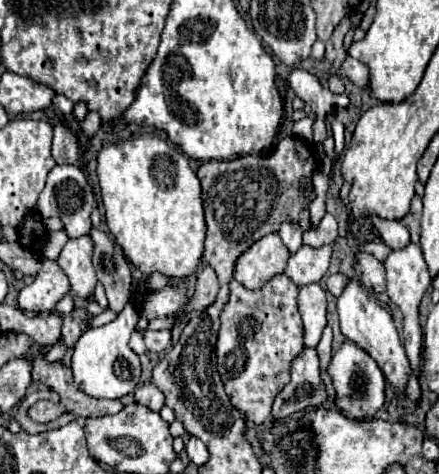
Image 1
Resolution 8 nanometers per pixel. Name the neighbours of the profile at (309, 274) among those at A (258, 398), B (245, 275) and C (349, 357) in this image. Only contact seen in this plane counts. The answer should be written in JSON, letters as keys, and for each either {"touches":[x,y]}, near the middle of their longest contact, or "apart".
{"A":{"touches":[291,279]},"B":{"touches":[286,263]},"C":"apart"}

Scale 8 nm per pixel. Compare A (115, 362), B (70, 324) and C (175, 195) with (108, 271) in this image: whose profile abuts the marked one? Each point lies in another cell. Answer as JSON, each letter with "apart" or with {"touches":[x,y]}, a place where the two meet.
{"A":{"touches":[124,308]},"B":"apart","C":{"touches":[120,251]}}

